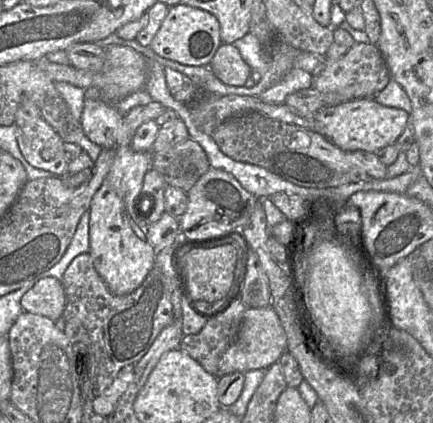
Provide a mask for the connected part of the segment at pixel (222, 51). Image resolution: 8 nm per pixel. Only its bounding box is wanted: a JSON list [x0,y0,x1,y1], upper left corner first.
[209,43,251,86]

